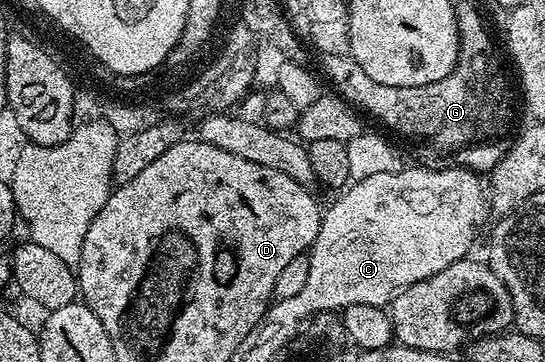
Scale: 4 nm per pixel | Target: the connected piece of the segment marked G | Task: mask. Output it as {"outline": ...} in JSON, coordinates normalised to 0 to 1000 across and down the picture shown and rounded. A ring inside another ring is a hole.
{"outline":[[[908,116],[897,130],[881,130],[881,141],[866,141],[866,130],[859,130],[859,141],[844,141],[837,188],[811,224],[765,240],[701,235],[639,152],[600,155],[593,166],[593,215],[609,227],[607,249],[615,260],[670,320],[684,318],[701,348],[749,384],[787,395],[800,417],[844,417],[864,395],[921,370],[925,348],[939,329],[939,296],[932,282],[939,273],[943,229],[932,221],[912,146]]]}

